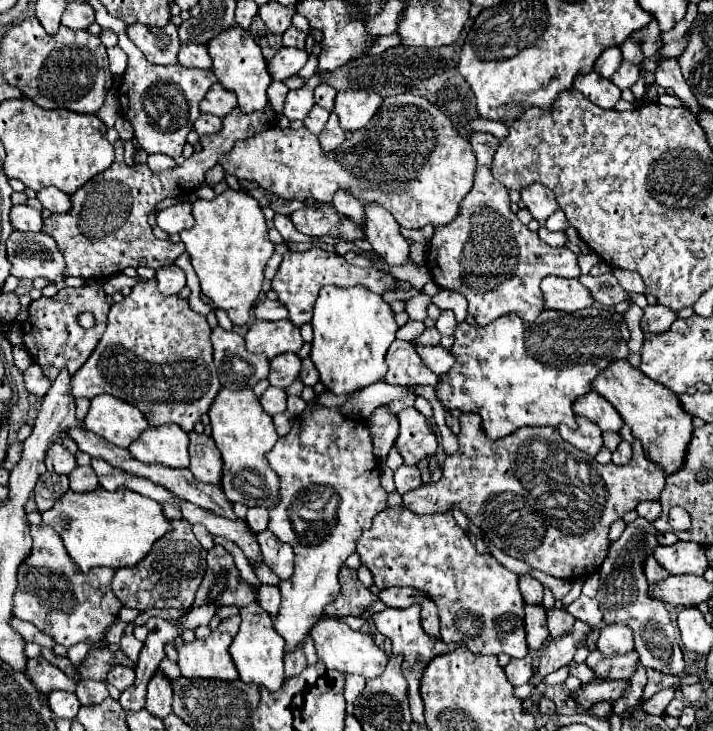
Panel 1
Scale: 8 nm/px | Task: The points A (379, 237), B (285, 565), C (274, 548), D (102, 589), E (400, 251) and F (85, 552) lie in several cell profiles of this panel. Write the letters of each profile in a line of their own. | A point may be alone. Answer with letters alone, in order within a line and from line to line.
A E
B C
D
F

